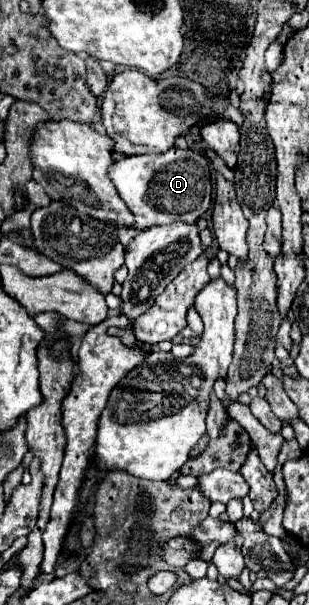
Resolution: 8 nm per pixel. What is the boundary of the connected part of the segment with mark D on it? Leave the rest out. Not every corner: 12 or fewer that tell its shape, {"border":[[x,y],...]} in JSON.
{"border":[[192,149],[124,157],[110,181],[144,231],[196,223],[210,163]]}

